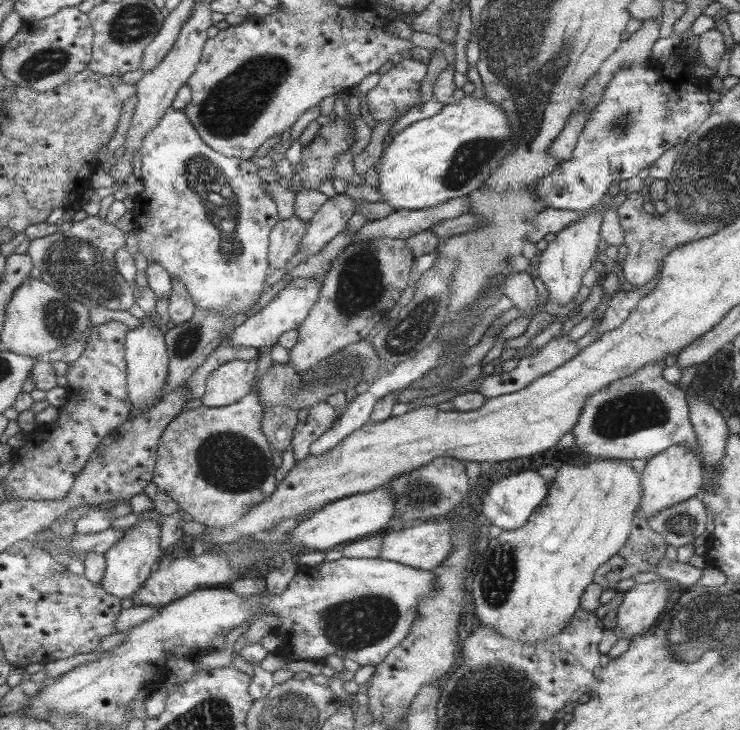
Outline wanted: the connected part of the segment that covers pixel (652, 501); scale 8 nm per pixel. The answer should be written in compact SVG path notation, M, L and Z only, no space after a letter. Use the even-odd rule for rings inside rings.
M672 446L664 450L664 453L656 454L646 464L642 472L642 513L648 520L670 506L679 505L680 502L688 501L692 497L699 496L704 486L704 465L697 452L693 452L688 446Z

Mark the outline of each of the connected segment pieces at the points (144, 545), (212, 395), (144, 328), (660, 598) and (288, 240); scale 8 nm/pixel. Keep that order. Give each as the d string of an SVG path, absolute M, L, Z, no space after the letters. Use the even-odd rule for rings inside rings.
M154 508L145 511L140 516L144 521L126 530L122 540L104 553L106 570L100 586L104 591L108 592L108 595L120 598L121 601L135 597L135 594L139 593L144 582L147 582L148 578L151 577L152 566L162 556L162 550L160 550L160 526L156 526L152 522L152 518L156 516Z
M270 349L260 350L259 357L248 362L230 360L210 373L204 396L201 398L202 405L208 408L223 407L246 397L255 382L262 353L270 355Z
M152 316L146 317L138 328L131 329L126 340L127 360L127 390L130 392L133 408L138 410L148 409L154 405L158 394L166 384L168 373L168 355L164 344L164 334L152 324Z
M664 581L636 584L625 592L622 603L616 608L618 614L618 628L614 627L614 634L618 638L632 641L636 636L642 636L651 628L662 614L668 590Z
M294 215L280 221L271 230L270 239L270 271L284 268L288 260L297 253L304 233L308 230L308 222Z

